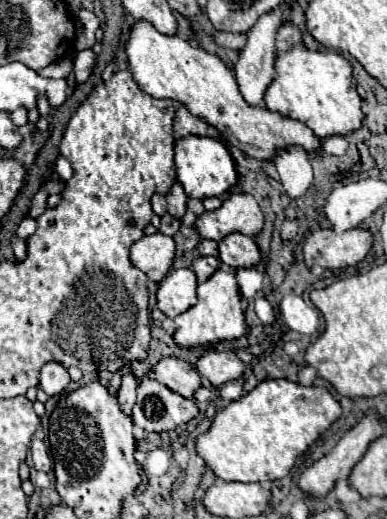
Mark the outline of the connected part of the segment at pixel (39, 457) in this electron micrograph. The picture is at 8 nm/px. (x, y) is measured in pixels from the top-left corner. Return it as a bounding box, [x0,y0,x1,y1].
[32,440,53,472]

